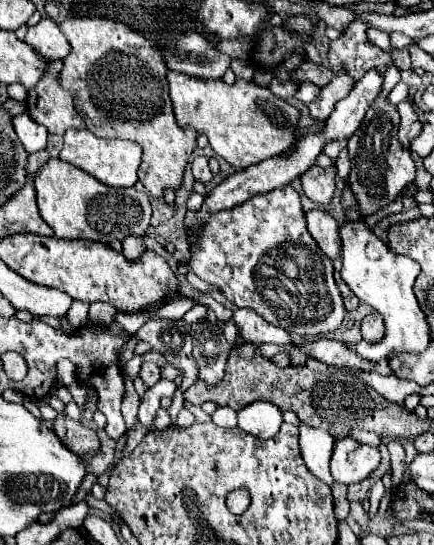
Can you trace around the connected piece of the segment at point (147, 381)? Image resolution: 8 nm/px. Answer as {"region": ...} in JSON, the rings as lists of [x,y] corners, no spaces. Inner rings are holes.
{"region":[[[143,363],[141,365],[141,381],[143,381],[143,385],[149,389],[149,387],[153,387],[161,377],[159,377],[159,367],[155,365],[155,363]]]}

